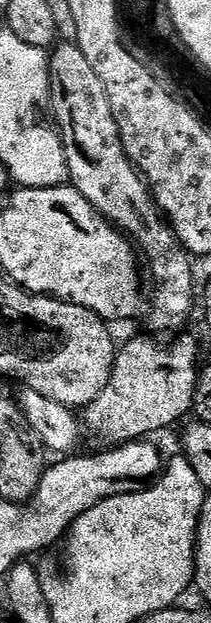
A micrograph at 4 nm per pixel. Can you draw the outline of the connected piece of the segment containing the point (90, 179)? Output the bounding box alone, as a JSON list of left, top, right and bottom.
[49,41,194,330]

